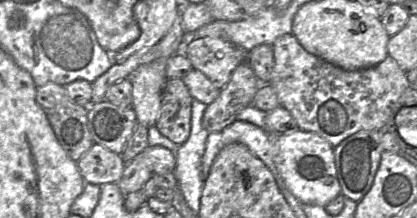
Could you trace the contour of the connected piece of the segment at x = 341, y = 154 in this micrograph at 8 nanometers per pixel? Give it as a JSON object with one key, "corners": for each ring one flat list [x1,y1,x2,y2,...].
{"corners":[[359,131,334,147,334,161,341,194,359,202,371,189,378,170,383,131]]}

